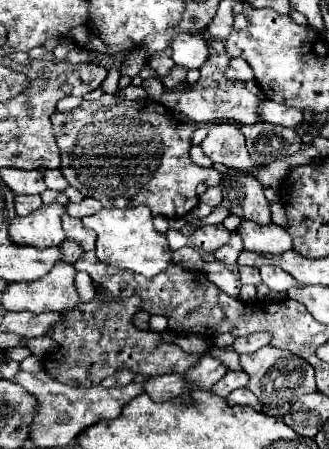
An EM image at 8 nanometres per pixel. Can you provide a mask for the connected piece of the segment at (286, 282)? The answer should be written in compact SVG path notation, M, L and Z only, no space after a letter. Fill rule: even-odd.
M262 266L260 276L262 282L274 292L286 292L288 288L298 286L298 282L294 282L294 278L290 278L290 274L286 274L284 270L278 270L278 266Z

